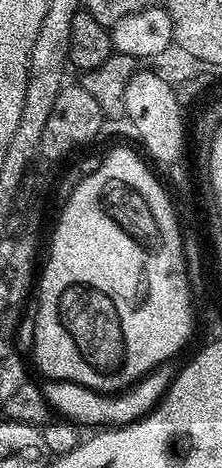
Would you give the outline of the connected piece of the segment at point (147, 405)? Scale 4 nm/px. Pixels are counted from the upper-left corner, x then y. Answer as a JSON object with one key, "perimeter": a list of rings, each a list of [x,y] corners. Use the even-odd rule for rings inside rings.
{"perimeter":[[[170,361],[159,365],[135,385],[117,394],[95,392],[80,384],[53,379],[44,380],[40,388],[50,408],[62,418],[81,427],[87,425],[89,429],[119,428],[146,417],[160,403],[178,373],[179,367],[175,364],[176,362]]]}

